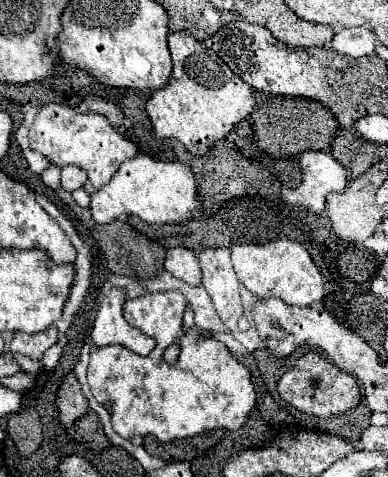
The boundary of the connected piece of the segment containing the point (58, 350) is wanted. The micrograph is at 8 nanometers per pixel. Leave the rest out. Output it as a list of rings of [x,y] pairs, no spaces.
[[[54,344],[50,346],[46,352],[44,352],[44,358],[42,358],[42,366],[48,368],[48,370],[54,370],[60,362],[60,356],[62,356],[62,346],[60,344]]]

